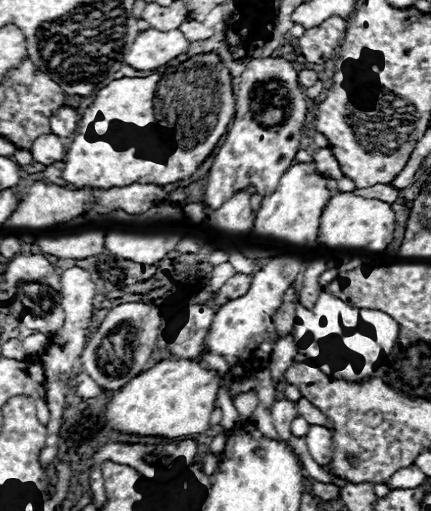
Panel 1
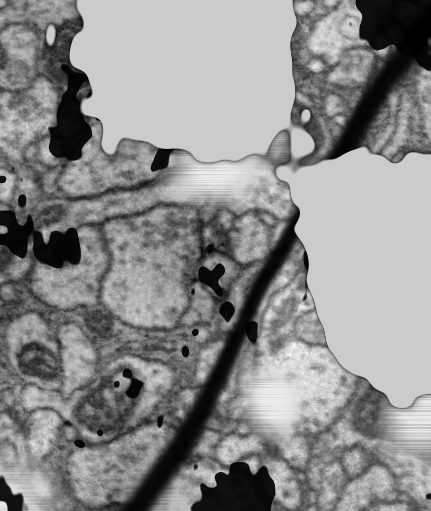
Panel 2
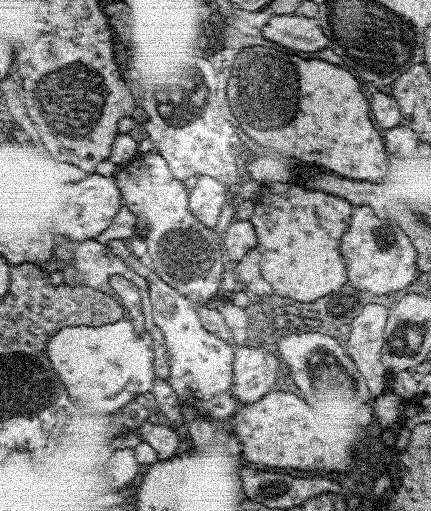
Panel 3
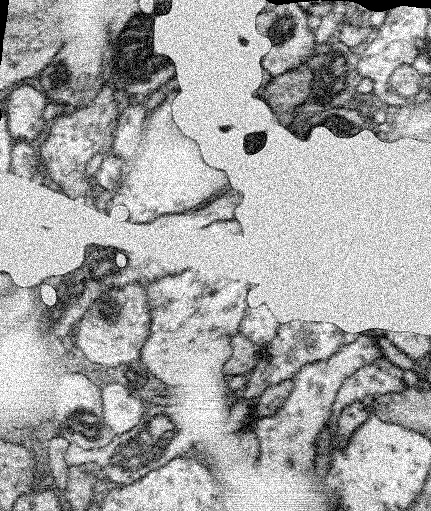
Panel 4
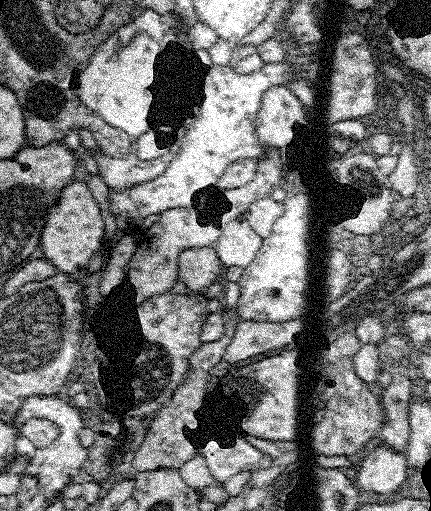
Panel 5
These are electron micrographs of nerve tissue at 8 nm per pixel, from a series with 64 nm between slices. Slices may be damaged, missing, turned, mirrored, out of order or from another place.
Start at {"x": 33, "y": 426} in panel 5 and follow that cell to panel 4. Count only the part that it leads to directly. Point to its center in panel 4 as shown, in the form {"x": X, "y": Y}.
{"x": 405, "y": 81}

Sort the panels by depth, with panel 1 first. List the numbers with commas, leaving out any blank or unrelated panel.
1, 3, 2, 4, 5

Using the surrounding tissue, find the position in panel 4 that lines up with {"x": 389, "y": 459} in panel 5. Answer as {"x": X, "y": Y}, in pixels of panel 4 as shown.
{"x": 24, "y": 125}

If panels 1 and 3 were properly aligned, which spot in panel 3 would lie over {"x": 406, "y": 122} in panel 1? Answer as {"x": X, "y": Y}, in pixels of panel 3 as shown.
{"x": 44, "y": 98}

